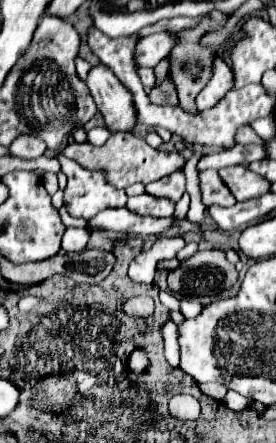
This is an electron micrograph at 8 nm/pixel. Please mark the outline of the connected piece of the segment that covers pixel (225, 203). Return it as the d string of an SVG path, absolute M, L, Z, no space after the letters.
M206 169L198 175L200 179L200 191L202 191L202 203L204 207L232 207L236 203L234 195L228 191L228 187L224 187L224 183L220 183L218 171L216 169Z

